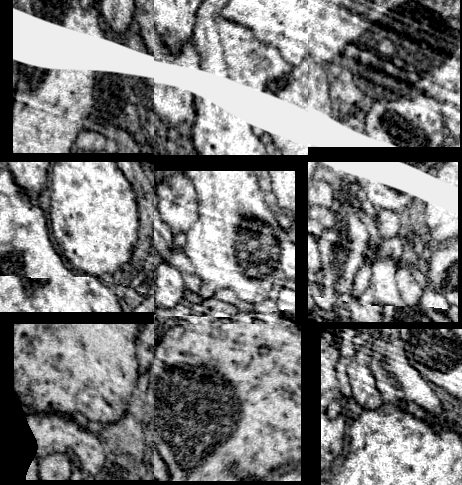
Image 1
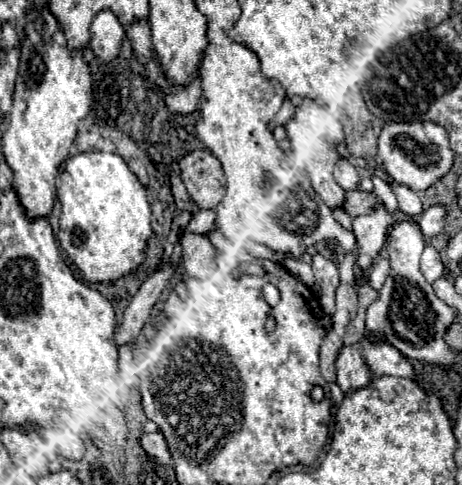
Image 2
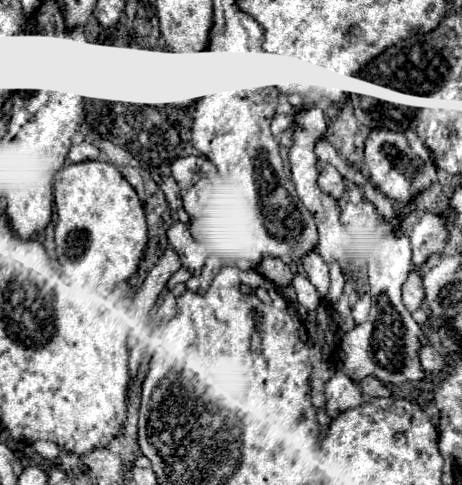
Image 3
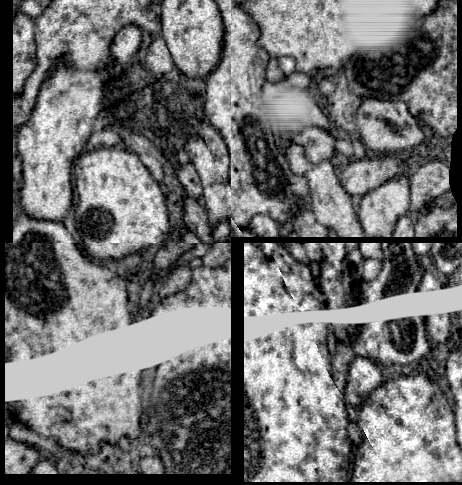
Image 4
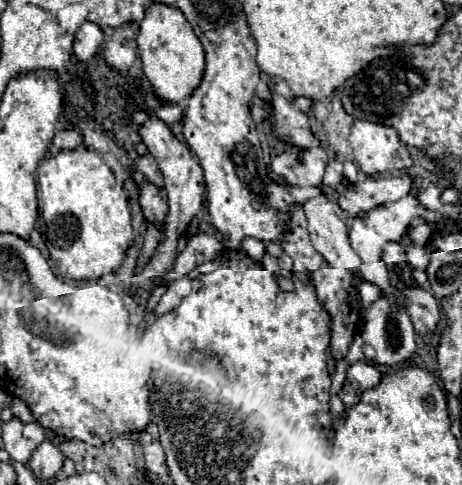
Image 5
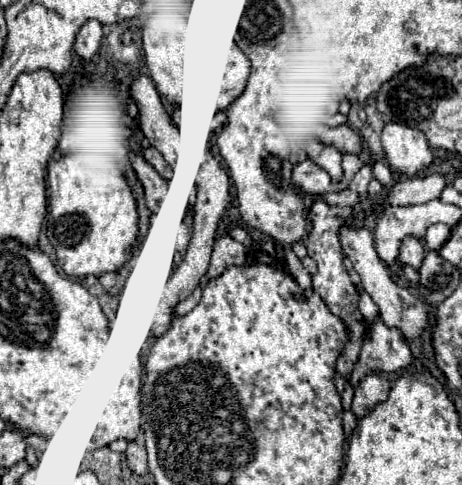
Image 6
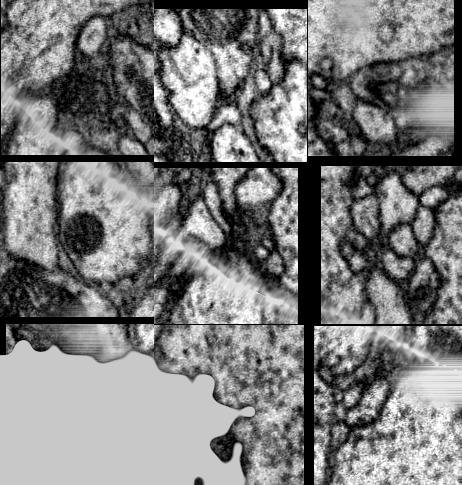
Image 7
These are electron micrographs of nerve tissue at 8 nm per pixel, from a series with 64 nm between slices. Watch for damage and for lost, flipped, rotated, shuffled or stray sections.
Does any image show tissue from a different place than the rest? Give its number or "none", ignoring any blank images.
none

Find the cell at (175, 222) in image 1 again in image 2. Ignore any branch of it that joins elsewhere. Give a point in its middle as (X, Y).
(201, 173)

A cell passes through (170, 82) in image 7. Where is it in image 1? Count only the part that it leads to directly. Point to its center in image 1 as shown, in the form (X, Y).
(171, 0)

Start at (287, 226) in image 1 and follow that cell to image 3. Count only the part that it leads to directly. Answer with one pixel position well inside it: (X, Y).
(360, 222)

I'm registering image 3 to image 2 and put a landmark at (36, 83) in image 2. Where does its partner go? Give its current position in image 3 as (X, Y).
(32, 97)

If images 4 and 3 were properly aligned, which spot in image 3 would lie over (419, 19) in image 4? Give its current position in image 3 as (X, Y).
(427, 39)

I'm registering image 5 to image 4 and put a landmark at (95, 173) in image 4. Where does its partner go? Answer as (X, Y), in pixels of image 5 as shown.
(61, 176)

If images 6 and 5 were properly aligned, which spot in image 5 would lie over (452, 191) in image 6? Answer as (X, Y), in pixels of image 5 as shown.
(422, 187)

